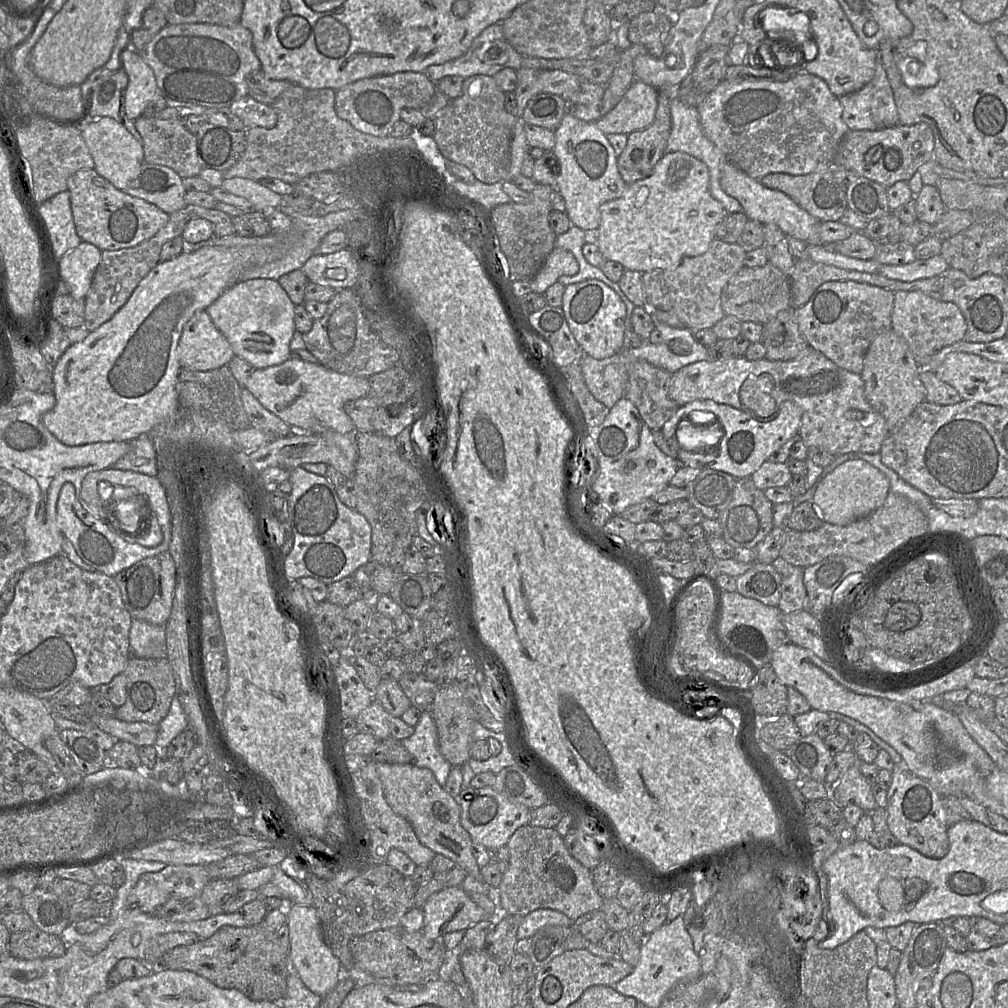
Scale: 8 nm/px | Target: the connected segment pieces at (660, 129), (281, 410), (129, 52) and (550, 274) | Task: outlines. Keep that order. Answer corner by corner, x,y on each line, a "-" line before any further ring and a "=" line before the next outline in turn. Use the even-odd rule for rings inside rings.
659,90
658,105
653,123
647,128
628,134
627,144
617,157
617,167
627,184
651,175
666,153
672,120
668,90
=
297,358
258,368
247,379
245,387
270,412
295,431
308,432
314,425
326,425
341,434
354,434
355,425
344,410
344,405
368,395
369,377
351,376
=
131,46
121,52
121,68
128,76
125,114
128,119
135,121
143,115
148,104
161,91
153,70
=
554,247
531,281
531,289
536,293
544,293
560,276
572,276
578,271
579,264
574,255
570,251

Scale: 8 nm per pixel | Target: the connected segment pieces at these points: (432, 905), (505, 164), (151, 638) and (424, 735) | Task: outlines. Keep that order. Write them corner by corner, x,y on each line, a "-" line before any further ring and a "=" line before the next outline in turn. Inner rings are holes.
461,886
448,887
432,894
422,911
422,933
430,940
449,932
466,930
482,920
496,919
477,905
=
474,75
464,80
461,95
434,118
435,140
441,156
449,161
466,166
477,180
492,184
508,180
511,161
511,141
517,118
505,110
505,92
496,84
493,76
=
132,619
129,643
130,658
167,658
165,626
=
430,712
421,713
414,733
401,743
412,754
414,765
430,769
443,787
452,766
439,750
437,729

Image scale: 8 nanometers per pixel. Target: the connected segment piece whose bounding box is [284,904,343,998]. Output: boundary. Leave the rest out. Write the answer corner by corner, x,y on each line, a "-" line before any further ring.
291,904
286,907
286,921
289,929
289,964
306,987
321,998
326,996
343,975
339,960
322,938
321,924
313,906

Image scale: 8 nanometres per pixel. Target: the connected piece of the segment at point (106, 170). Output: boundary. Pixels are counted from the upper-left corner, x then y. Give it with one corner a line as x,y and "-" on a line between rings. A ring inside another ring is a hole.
110,117
91,119
81,127
82,136
94,161
96,172
117,189
125,191
134,180
144,162
142,143
124,127

